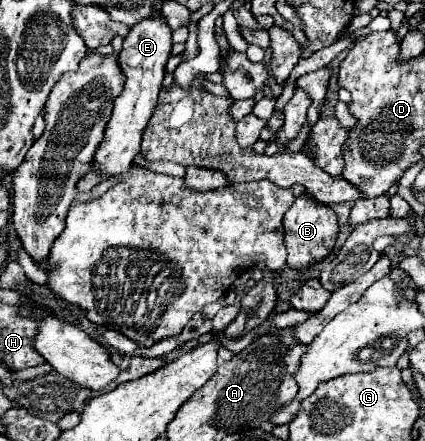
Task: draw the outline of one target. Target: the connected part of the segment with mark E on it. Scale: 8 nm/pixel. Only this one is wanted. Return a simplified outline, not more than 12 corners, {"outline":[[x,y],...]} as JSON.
{"outline":[[138,22],[118,62],[122,94],[94,172],[124,174],[156,108],[172,30]]}

